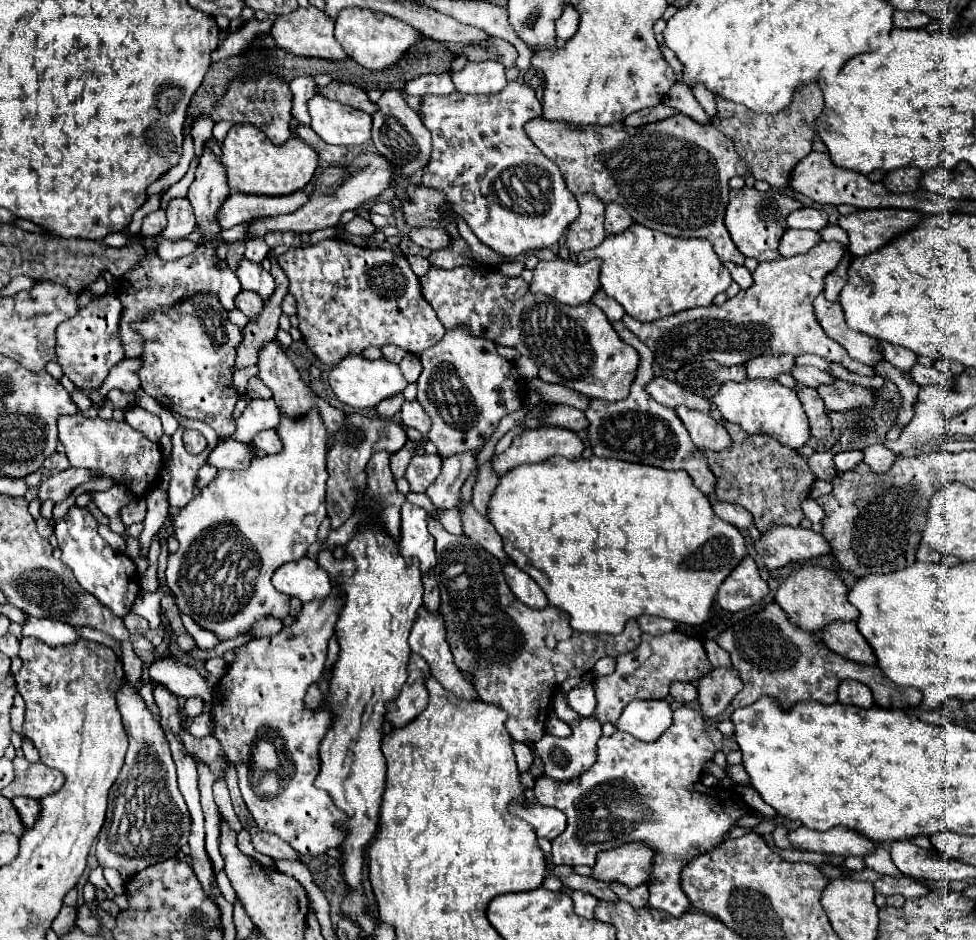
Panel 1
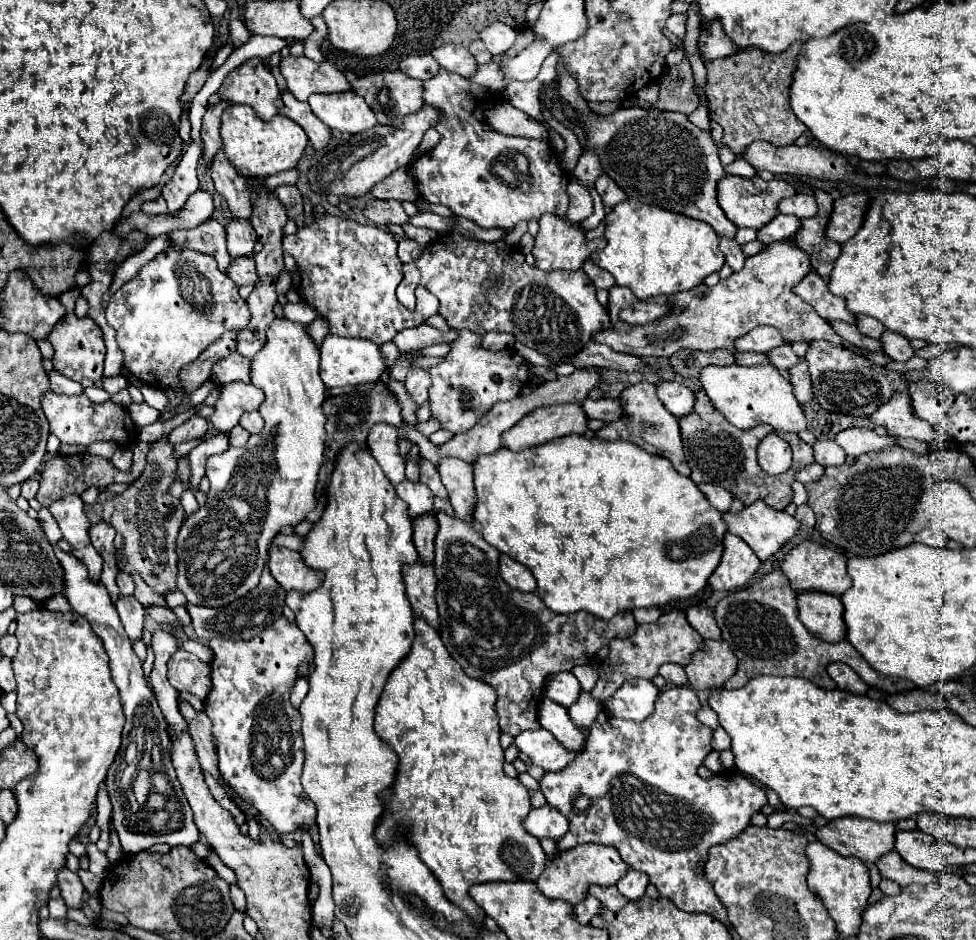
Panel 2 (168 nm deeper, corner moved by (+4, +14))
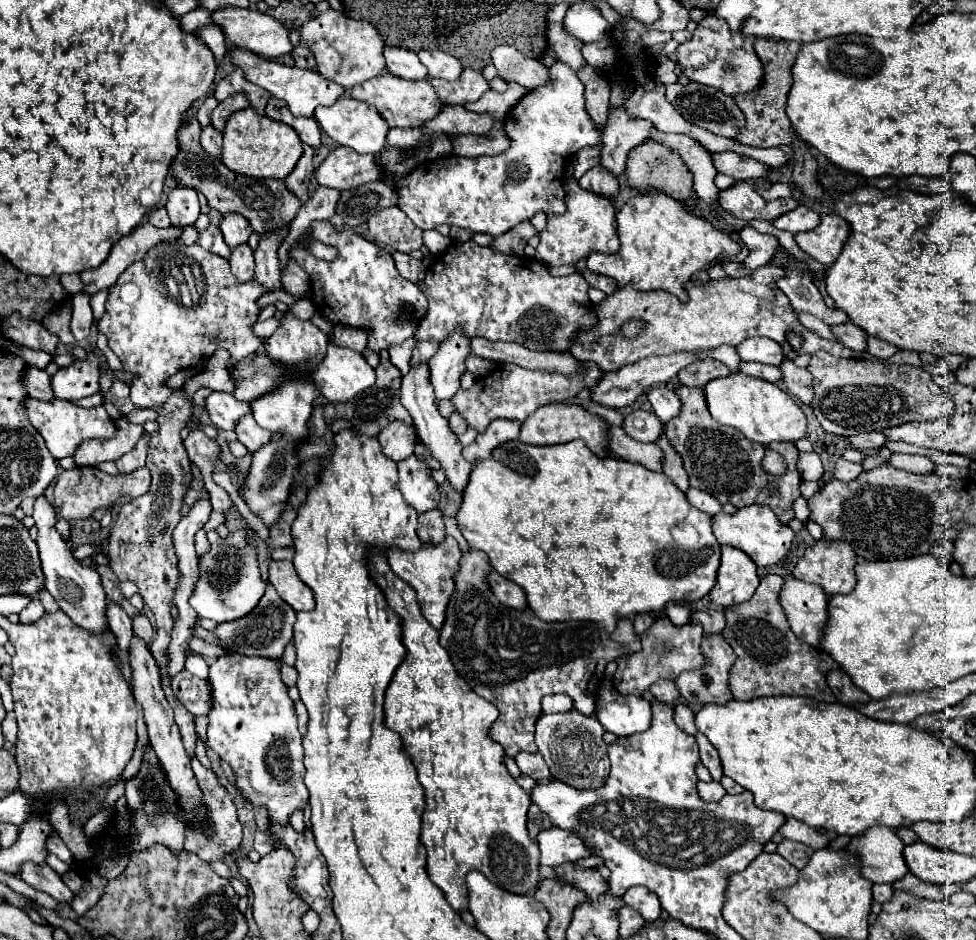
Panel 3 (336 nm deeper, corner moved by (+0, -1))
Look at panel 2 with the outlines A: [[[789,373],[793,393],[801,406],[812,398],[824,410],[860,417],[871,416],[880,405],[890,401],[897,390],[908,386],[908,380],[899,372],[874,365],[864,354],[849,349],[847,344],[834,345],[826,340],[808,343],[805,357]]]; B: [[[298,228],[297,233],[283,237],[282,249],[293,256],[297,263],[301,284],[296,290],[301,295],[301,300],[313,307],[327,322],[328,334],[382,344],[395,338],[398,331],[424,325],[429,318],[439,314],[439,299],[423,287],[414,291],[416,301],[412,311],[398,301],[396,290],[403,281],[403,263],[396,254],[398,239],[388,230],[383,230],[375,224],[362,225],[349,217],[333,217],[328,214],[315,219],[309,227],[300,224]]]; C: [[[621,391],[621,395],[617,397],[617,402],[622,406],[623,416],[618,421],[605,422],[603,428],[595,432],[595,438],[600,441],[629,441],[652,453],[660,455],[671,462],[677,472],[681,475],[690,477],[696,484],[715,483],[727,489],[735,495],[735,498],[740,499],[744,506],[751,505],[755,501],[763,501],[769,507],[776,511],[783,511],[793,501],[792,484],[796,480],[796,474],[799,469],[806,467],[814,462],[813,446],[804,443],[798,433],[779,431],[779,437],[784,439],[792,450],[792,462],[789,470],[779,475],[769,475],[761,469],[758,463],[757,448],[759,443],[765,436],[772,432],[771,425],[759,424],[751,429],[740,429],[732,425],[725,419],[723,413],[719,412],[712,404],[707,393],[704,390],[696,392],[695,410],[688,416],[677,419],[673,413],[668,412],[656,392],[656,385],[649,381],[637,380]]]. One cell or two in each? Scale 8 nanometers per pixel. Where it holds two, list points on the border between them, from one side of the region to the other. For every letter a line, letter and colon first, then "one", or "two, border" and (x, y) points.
A: two, border (803, 358), (806, 360), (807, 369), (810, 374), (812, 397)
B: one
C: two, border (679, 419), (679, 431), (684, 456), (691, 471), (690, 476)

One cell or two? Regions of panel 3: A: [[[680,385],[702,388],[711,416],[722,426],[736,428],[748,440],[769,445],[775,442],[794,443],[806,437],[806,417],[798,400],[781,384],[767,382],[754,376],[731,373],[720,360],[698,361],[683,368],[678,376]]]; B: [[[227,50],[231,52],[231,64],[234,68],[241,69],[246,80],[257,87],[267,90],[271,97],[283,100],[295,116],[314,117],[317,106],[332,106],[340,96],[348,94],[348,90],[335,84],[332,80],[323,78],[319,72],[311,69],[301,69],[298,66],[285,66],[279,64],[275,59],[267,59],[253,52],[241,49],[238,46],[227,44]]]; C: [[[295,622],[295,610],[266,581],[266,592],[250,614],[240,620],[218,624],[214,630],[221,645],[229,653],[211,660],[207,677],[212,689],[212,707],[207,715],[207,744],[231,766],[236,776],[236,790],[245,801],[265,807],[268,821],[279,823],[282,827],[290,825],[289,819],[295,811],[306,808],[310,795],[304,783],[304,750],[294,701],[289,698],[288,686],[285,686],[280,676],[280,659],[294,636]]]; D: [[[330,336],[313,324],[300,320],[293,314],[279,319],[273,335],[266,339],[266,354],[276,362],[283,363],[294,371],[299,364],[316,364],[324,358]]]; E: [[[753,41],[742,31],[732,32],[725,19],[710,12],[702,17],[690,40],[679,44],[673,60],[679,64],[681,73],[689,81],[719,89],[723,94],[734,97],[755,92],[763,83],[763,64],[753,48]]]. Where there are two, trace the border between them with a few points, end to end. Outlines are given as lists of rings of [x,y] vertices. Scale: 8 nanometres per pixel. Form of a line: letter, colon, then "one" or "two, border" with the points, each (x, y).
A: two, border (731, 373), (711, 379), (702, 388)
B: one
C: two, border (229, 651), (232, 650), (250, 656), (279, 659)
D: one
E: one

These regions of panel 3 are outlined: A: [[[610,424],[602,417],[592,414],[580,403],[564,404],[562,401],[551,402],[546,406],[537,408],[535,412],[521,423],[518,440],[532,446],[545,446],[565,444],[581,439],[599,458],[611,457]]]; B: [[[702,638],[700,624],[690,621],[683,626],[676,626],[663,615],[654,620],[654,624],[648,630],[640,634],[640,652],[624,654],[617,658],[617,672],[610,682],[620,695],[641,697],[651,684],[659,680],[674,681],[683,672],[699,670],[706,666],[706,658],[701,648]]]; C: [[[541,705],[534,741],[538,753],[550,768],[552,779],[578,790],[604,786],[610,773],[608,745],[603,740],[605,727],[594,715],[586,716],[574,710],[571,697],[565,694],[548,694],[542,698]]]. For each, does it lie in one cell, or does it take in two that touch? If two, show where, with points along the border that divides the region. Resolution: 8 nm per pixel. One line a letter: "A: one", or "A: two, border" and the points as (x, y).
A: one
B: one
C: two, border (573, 709), (562, 712), (541, 713)

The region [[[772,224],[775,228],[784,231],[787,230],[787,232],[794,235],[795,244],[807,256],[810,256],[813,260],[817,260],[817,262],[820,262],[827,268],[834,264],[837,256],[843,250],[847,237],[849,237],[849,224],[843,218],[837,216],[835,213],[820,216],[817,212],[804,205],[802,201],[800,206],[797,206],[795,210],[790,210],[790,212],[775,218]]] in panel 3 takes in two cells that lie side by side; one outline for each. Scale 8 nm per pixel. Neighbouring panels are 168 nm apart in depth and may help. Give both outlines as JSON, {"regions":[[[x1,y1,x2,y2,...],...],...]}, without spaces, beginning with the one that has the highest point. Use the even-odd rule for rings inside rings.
{"regions":[[[801,201,800,206,797,206,795,210,790,210,786,214,778,216,773,220,773,226,790,232,792,235,799,232,808,232,819,226,820,215,814,210,809,209]],[[835,213,820,216,820,224,808,232,794,234,795,244,807,256,831,267,849,237,849,224]]]}

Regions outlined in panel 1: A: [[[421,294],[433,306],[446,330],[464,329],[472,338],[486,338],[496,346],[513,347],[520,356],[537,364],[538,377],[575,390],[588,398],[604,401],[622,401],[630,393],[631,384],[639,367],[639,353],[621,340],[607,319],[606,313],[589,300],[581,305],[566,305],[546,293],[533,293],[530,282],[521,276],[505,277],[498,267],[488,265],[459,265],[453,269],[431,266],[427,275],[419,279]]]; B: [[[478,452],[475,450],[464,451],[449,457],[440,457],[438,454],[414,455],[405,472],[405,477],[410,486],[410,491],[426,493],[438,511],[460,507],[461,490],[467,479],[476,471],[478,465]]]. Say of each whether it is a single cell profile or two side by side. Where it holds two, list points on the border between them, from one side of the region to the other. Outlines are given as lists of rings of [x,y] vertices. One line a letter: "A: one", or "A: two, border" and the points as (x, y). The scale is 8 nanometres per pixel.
A: one
B: two, border (442, 458), (439, 473), (426, 489), (426, 492)

